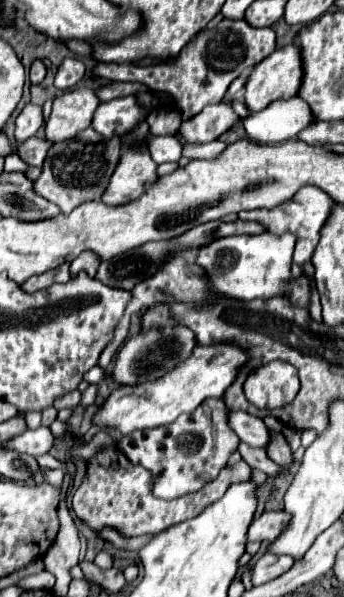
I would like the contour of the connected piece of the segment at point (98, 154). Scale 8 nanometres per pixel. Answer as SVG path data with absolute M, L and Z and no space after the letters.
M85 128L75 140L53 144L47 152L47 160L41 166L39 178L33 182L35 192L45 200L57 204L63 214L69 214L75 206L87 200L99 200L105 192L111 174L121 158L119 138L103 138L93 128Z

